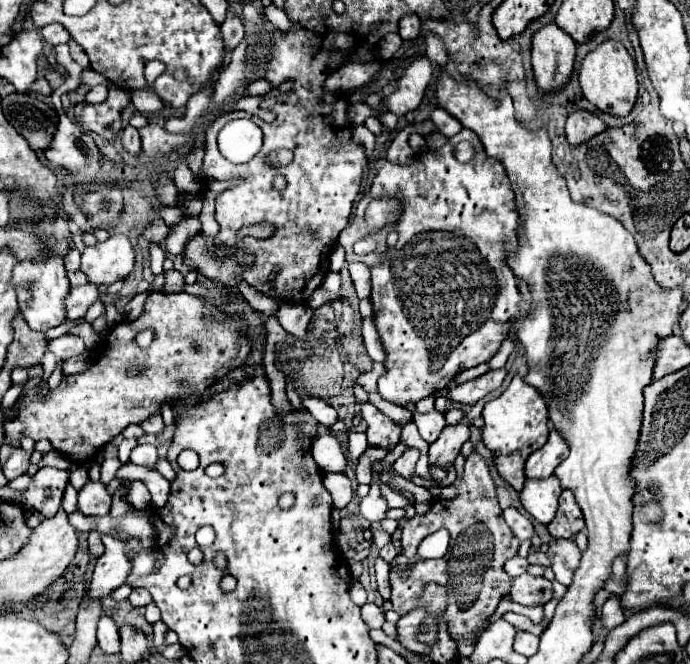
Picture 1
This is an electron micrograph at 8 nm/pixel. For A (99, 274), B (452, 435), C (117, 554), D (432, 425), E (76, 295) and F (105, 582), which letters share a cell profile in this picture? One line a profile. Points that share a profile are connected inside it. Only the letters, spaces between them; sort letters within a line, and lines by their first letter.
A
B
C F
D
E

